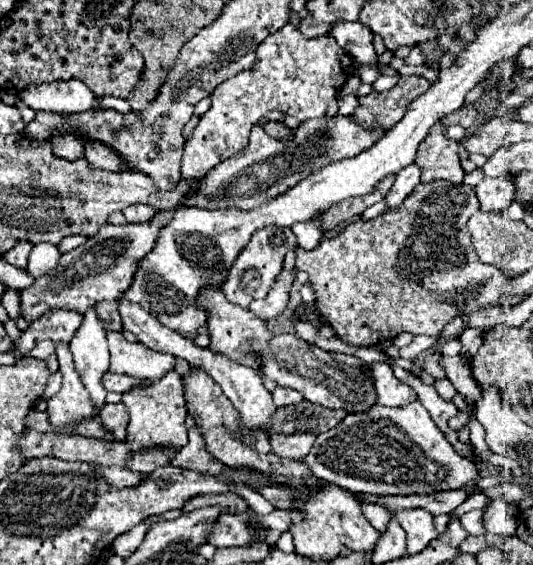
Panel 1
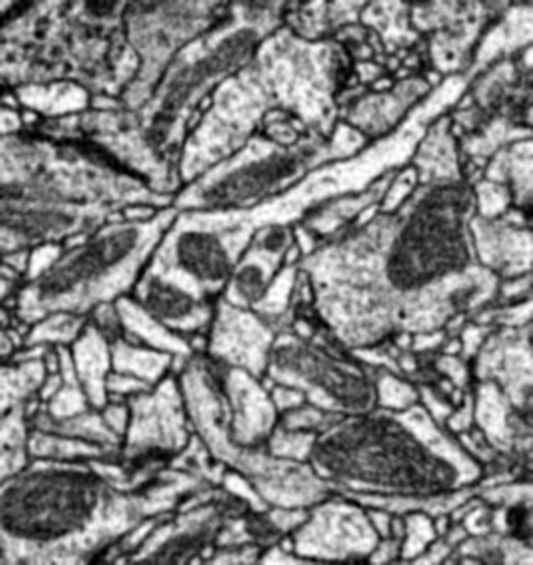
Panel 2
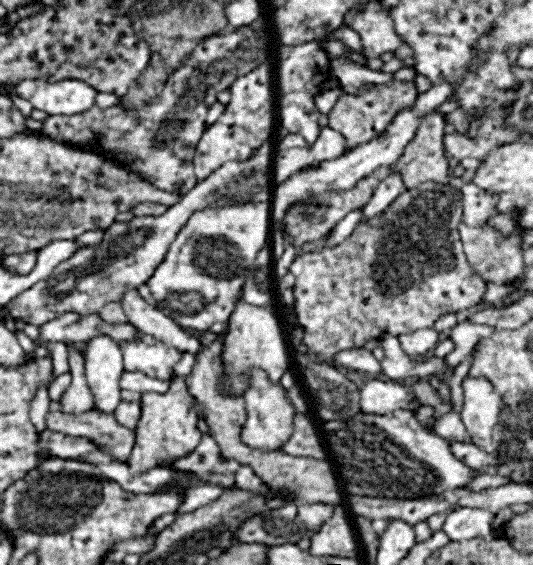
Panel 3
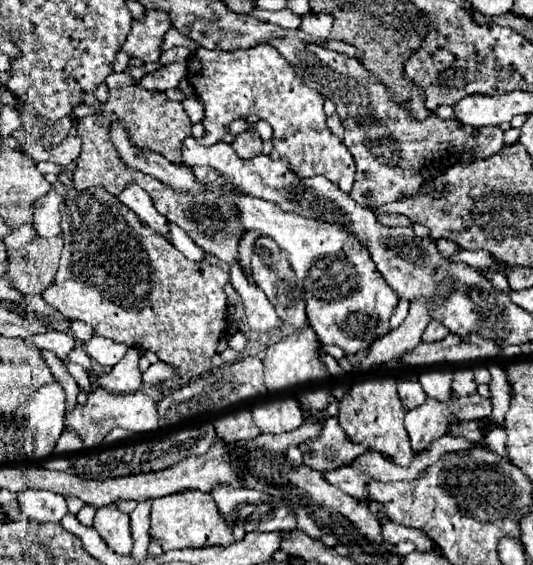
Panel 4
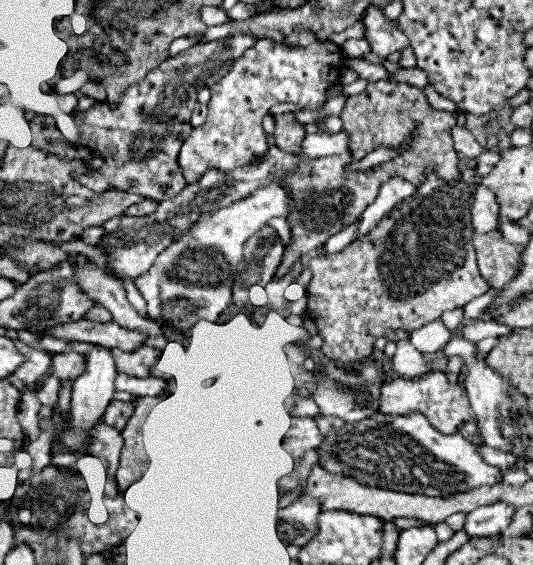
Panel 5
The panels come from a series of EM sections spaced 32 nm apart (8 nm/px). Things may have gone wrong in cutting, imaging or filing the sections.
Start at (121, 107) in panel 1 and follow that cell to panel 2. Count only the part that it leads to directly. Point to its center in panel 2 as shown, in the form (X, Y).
(108, 103)

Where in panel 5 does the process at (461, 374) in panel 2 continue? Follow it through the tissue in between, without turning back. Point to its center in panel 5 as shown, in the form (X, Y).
(408, 362)

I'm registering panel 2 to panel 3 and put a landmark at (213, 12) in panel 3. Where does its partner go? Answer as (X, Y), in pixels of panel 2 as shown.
(193, 16)

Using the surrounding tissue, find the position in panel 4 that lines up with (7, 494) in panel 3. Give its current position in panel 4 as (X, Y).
(531, 482)

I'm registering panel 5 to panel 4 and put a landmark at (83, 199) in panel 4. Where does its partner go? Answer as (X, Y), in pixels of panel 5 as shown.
(451, 190)

